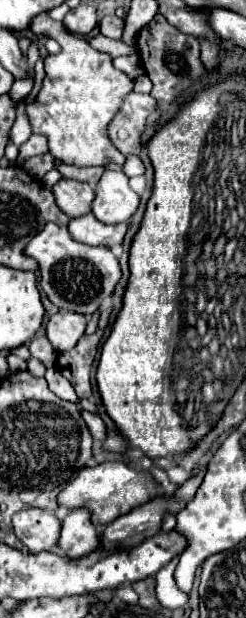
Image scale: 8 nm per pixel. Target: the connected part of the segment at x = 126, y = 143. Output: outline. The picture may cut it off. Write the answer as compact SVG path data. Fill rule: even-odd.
M129 93L125 97L121 111L109 125L109 135L123 155L139 153L139 137L145 131L147 113L155 109L157 109L157 101L151 95ZM123 131L125 131L125 139L123 139Z

